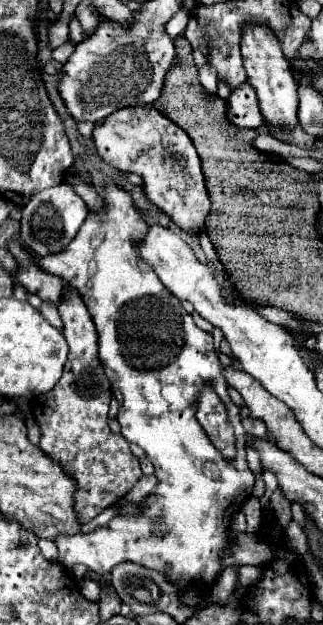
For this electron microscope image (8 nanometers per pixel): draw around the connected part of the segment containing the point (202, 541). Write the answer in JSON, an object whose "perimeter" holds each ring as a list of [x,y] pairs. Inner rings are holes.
{"perimeter":[[[108,183],[106,211],[90,213],[68,249],[56,255],[40,257],[36,261],[44,271],[68,281],[84,297],[100,335],[100,363],[110,381],[112,393],[120,403],[118,423],[122,425],[122,435],[128,443],[134,443],[146,451],[146,457],[156,467],[154,475],[160,481],[156,491],[146,497],[144,511],[138,519],[114,517],[106,527],[98,527],[92,533],[56,537],[58,563],[64,567],[84,563],[98,577],[104,577],[116,565],[130,561],[164,573],[164,577],[168,577],[176,591],[192,587],[196,579],[200,589],[212,591],[212,585],[224,571],[222,555],[230,543],[232,515],[242,509],[254,489],[254,475],[248,469],[244,447],[246,431],[240,423],[240,409],[228,397],[228,385],[220,373],[220,361],[214,351],[212,335],[196,327],[192,315],[182,309],[180,299],[172,297],[172,293],[162,285],[156,273],[152,273],[152,267],[146,265],[136,251],[136,241],[144,237],[146,229],[148,223],[136,211],[130,195],[114,183]],[[208,385],[216,389],[216,395],[224,401],[228,409],[228,421],[236,433],[236,461],[224,461],[224,457],[216,453],[216,447],[208,441],[208,435],[204,433],[204,429],[200,429],[200,423],[196,421],[196,397],[200,395],[200,389]]]}

